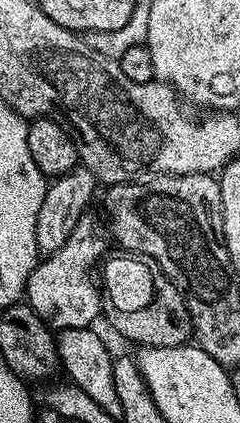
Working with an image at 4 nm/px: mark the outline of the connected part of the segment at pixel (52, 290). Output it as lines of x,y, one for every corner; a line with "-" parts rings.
86,212
67,244
63,244
63,248
55,253
42,257
25,284
24,297
27,304
54,332
67,328
92,327
97,314
99,318
102,313
103,294
95,281
92,266
96,267
106,257
105,249
111,246
111,242
106,227
102,223
101,226
92,218
92,213

